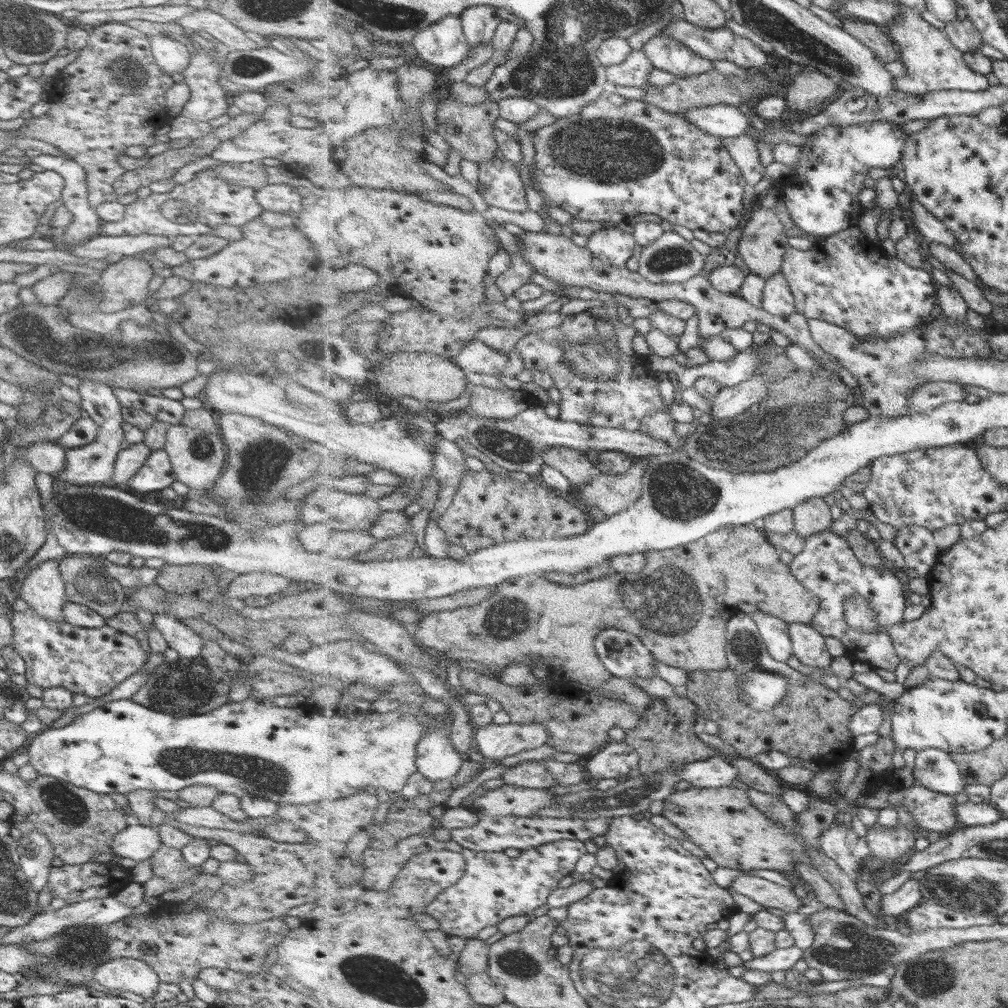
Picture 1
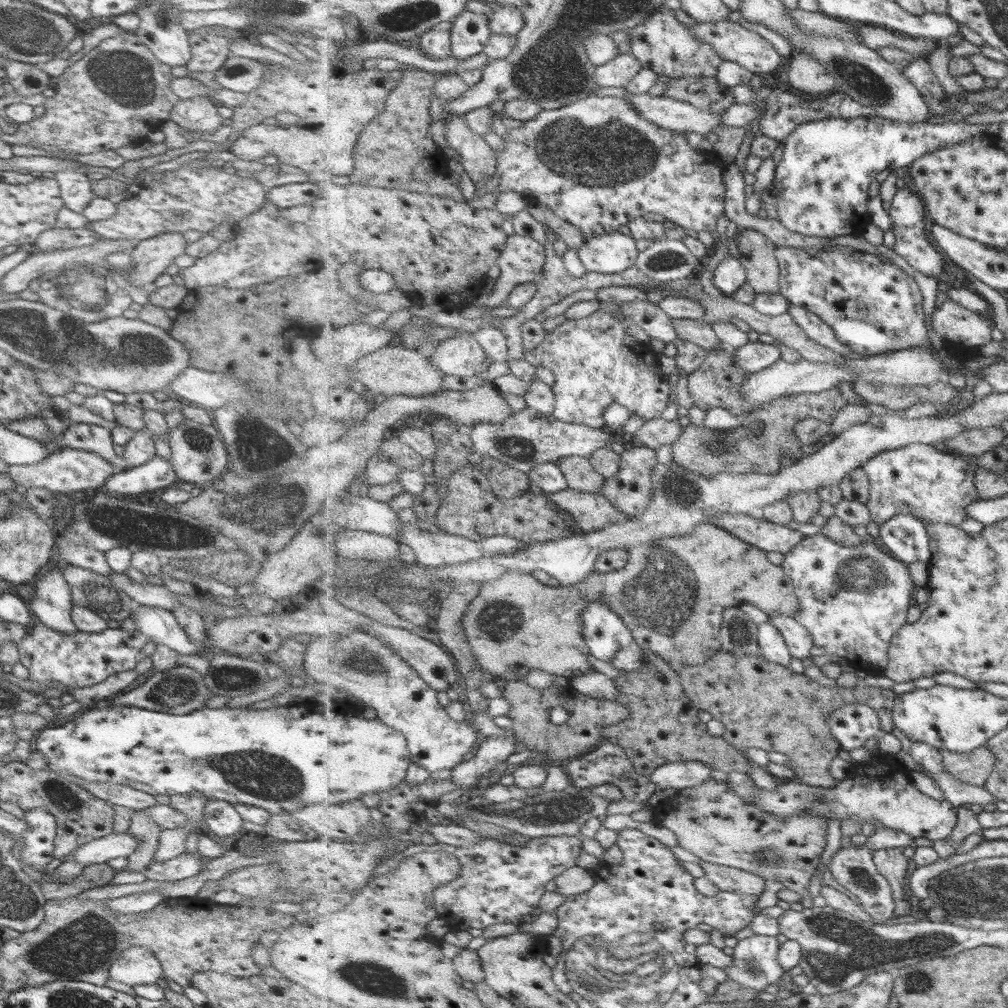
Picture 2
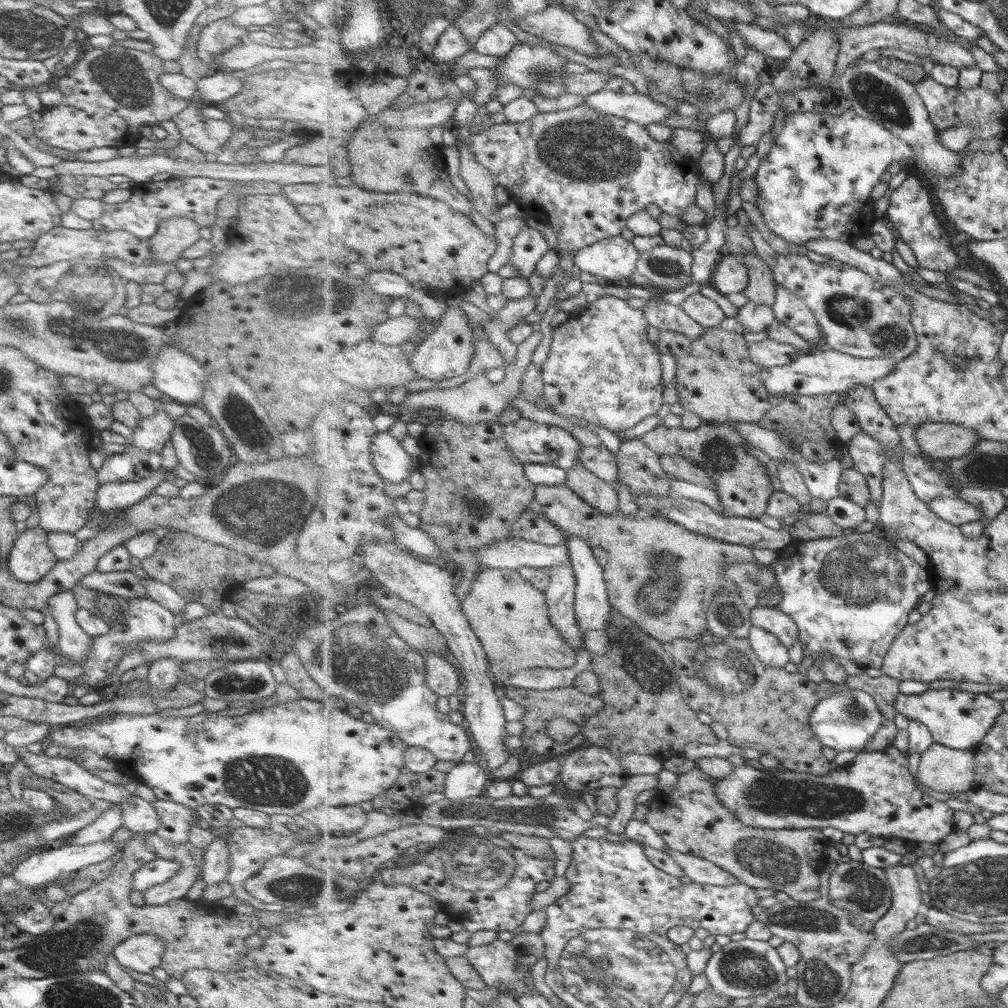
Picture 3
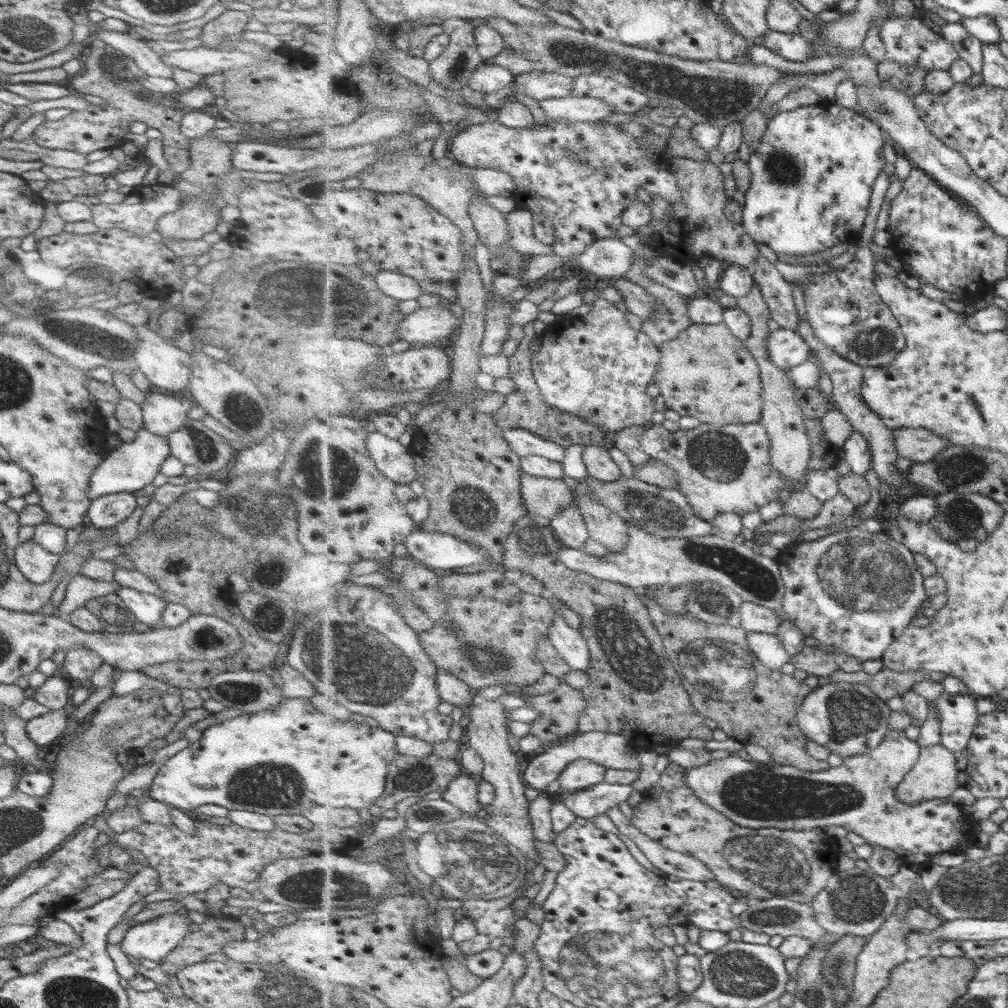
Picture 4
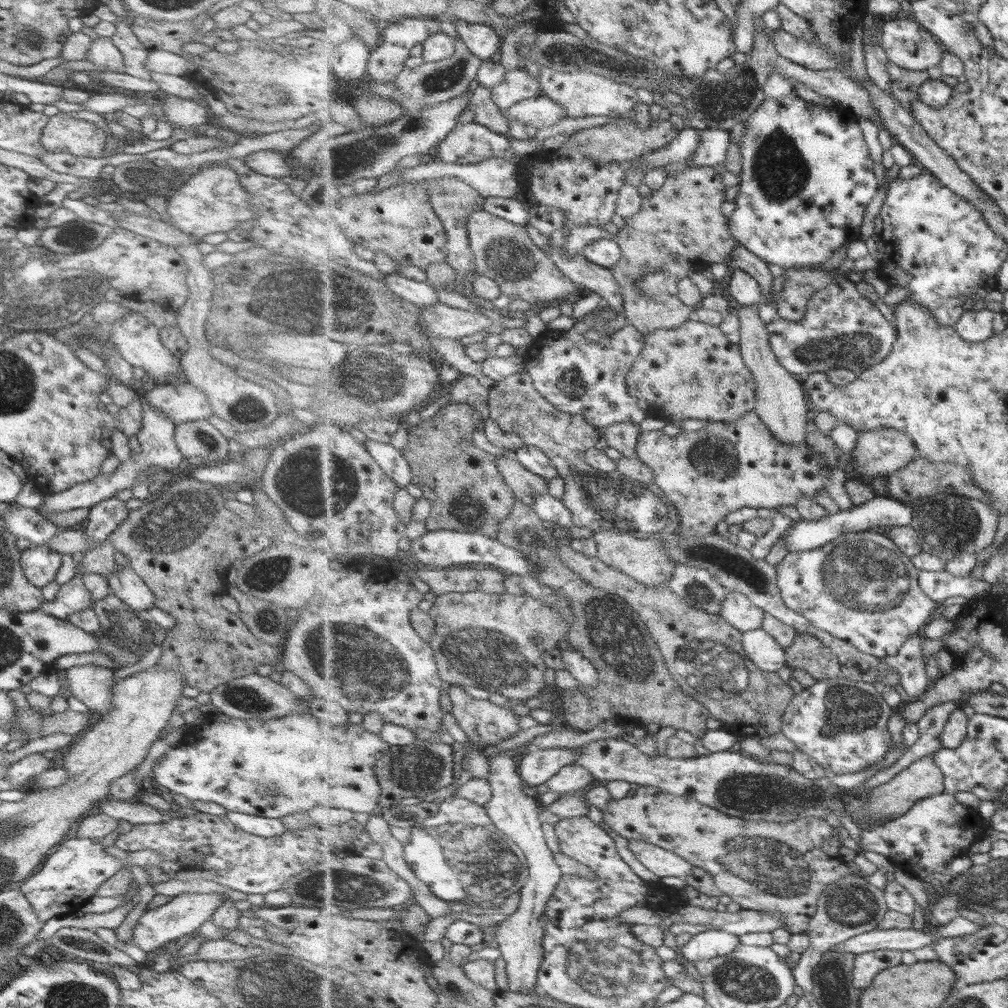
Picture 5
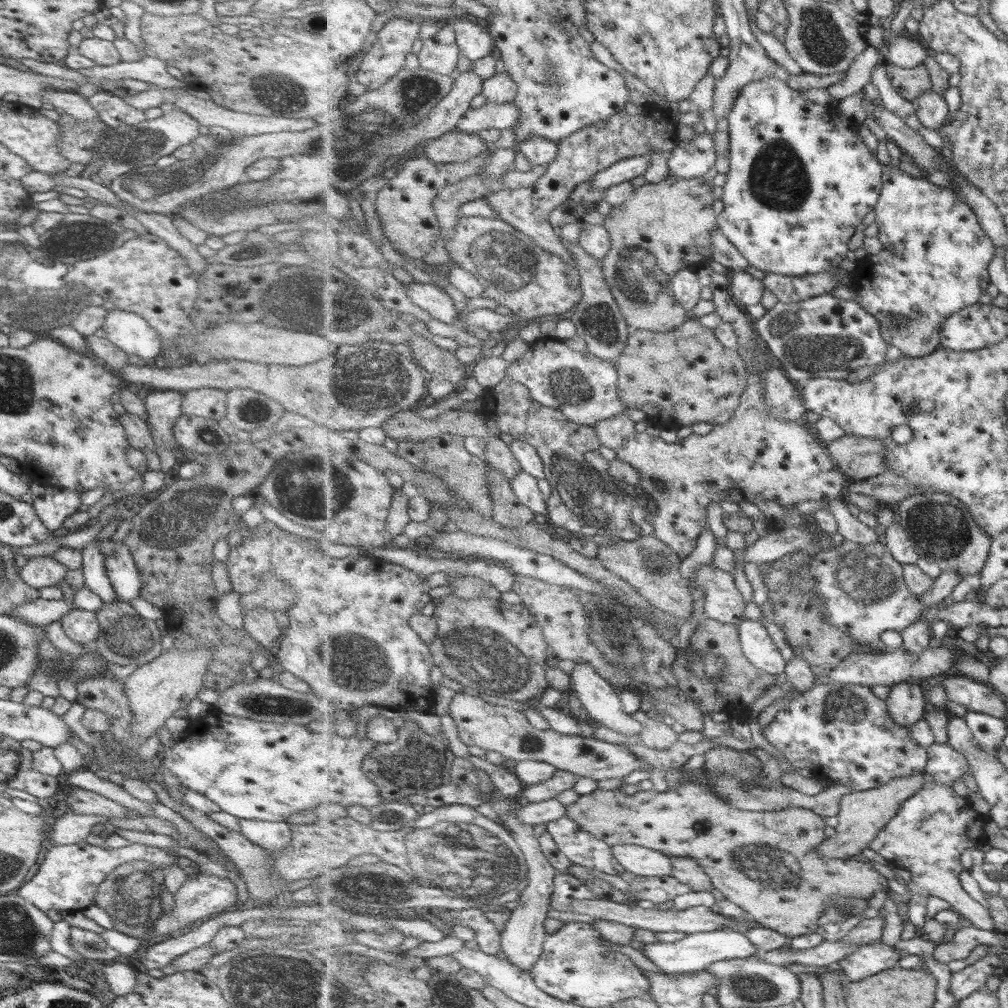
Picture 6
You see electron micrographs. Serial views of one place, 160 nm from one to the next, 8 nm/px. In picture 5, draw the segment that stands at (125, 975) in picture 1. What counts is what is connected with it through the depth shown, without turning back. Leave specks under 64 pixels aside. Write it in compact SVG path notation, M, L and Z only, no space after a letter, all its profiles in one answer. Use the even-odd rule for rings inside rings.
M187 892L175 895L171 901L144 911L132 928L132 943L143 952L148 953L162 948L161 946L167 946L169 942L173 942L181 936L194 934L202 922L211 918L213 910L223 897L223 894L217 892L209 894Z

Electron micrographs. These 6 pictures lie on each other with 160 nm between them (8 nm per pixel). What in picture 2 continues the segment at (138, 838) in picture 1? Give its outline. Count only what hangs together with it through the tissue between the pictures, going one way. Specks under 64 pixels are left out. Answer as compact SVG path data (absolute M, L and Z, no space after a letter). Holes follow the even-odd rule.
M127 831L111 833L107 836L91 840L73 851L72 861L83 864L106 863L111 858L127 858L135 852L138 842Z

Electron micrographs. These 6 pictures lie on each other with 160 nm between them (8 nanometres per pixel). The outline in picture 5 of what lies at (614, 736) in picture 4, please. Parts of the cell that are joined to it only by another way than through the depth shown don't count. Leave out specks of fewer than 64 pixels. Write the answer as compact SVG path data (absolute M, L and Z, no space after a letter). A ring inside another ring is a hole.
M576 748L533 749L523 754L518 775L529 788L539 788L556 776L561 769L575 765Z

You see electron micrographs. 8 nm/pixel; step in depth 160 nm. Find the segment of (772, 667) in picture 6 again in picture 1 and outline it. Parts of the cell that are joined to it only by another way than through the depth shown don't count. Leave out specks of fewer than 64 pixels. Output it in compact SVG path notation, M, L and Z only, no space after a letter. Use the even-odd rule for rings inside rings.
M759 610L751 616L759 628L770 655L775 660L787 662L794 655L794 644L789 636L789 624L781 618Z

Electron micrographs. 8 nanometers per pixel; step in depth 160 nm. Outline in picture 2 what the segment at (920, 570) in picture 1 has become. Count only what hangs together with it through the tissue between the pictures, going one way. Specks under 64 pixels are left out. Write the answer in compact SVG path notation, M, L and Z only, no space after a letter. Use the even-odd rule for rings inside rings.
M903 514L887 521L887 523L880 527L880 537L883 545L889 550L889 554L903 563L908 565L914 562L923 562L930 565L931 558L933 557L931 540L929 540L929 534L927 534L925 524L915 518L915 516Z

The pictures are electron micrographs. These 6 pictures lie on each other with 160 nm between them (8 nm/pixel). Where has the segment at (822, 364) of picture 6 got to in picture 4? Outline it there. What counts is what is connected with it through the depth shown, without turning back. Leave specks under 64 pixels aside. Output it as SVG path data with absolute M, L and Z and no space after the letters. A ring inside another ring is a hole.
M861 246L856 257L844 269L831 269L828 272L809 276L807 286L804 286L805 307L807 319L814 328L816 335L837 354L844 356L855 364L867 367L883 367L891 364L907 346L908 340L902 331L900 322L876 290L874 284L875 258L867 246ZM781 327L778 330L773 330L768 338L770 359L775 362L779 368L789 370L803 364L809 357L813 357L809 355L808 350L812 350L810 344L795 330Z

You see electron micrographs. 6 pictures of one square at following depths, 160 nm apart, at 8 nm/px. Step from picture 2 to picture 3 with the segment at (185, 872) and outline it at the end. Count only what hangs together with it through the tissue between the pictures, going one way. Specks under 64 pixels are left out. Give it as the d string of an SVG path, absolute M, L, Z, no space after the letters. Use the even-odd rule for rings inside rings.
M155 857L153 860L143 864L143 866L140 866L132 874L130 888L139 892L145 892L146 888L161 884L169 877L175 876L179 869L179 863Z

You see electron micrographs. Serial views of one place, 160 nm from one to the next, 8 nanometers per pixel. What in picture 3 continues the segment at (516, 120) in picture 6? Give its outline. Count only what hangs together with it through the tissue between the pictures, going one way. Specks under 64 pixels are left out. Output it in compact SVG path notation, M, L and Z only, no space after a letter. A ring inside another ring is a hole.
M611 90L595 92L585 97L583 105L593 107L603 115L607 113L609 116L618 116L644 126L663 125L666 118L674 112L669 106L653 100L649 95L630 95Z

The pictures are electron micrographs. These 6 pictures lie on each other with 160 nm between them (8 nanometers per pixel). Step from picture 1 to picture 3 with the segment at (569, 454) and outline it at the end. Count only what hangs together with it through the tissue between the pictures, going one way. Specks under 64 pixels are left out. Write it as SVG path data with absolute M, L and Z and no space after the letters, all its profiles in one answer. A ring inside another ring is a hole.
M575 463L566 473L566 485L588 502L591 508L597 508L599 512L609 516L619 512L618 492L614 484L593 475L583 463Z

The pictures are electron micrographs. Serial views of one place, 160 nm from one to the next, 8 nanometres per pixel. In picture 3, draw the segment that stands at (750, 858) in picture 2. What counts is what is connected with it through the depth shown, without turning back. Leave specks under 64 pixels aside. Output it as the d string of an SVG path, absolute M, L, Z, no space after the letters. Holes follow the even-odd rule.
M697 769L680 774L677 776L677 784L673 791L657 792L657 797L647 804L649 810L645 815L645 821L661 836L668 848L713 861L727 872L733 873L741 883L755 889L771 888L781 896L799 902L817 900L821 888L818 873L822 871L823 866L819 861L825 858L825 852L831 846L831 841L824 835L822 829L770 829L749 826L722 803L716 795L712 780L713 776Z

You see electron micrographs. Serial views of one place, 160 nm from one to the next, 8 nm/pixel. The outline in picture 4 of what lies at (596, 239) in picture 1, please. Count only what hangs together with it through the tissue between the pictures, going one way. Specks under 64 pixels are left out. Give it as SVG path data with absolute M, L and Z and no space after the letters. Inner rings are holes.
M616 237L590 244L577 259L576 269L584 269L597 278L625 278L632 270L634 251Z

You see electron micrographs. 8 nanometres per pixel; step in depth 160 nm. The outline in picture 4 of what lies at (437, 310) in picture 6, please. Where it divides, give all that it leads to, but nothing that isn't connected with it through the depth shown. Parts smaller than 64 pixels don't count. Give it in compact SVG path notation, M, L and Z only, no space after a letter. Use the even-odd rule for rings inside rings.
M380 269L375 275L378 287L387 295L397 300L415 300L423 294L418 280L405 273Z

